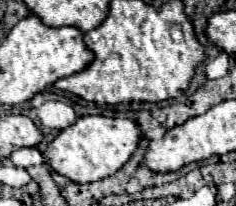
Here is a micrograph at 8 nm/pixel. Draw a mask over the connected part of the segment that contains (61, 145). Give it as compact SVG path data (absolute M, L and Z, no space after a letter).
M89 115L77 119L75 125L63 129L47 147L47 161L59 175L75 183L93 183L119 171L135 153L141 139L139 123L133 119L111 119L103 115Z

